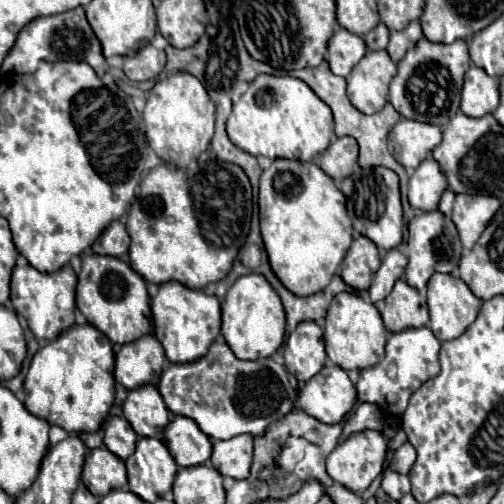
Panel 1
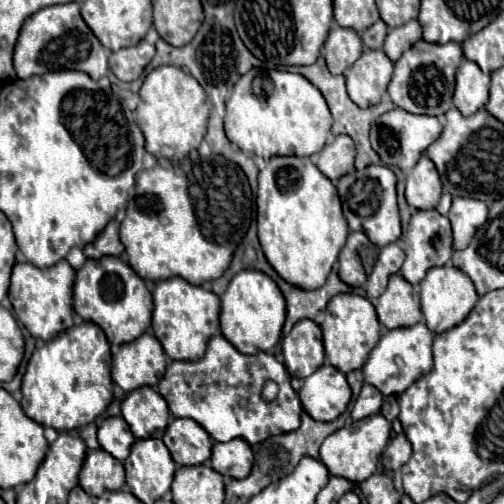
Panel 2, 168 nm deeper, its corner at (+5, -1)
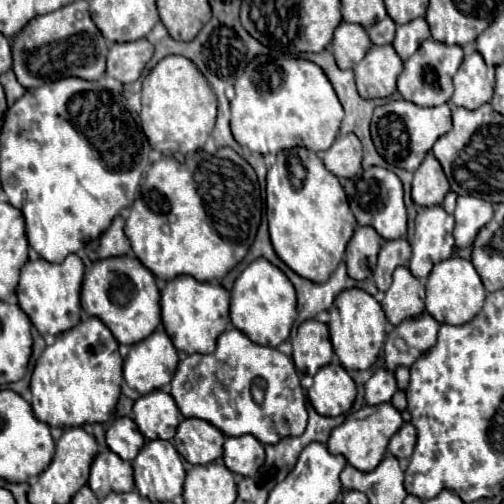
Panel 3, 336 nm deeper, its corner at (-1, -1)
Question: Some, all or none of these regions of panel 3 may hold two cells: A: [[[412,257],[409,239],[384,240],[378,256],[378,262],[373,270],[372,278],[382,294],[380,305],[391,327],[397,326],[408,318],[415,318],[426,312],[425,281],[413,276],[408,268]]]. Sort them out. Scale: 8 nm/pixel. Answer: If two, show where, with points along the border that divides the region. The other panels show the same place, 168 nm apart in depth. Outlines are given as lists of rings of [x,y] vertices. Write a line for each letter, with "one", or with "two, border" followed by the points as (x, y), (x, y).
A: two, border (407, 267), (399, 266), (392, 273), (390, 285), (381, 293)

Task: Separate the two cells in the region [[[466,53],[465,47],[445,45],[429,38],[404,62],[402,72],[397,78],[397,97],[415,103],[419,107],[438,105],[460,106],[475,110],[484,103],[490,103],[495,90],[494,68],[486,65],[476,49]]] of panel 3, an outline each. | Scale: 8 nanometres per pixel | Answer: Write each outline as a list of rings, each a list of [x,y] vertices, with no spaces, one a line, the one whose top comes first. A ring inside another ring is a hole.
[[[433,38],[423,41],[415,53],[404,62],[404,67],[396,82],[397,97],[415,103],[419,107],[451,105],[454,92],[453,76],[457,74],[465,53],[465,47],[459,45],[445,45]]]
[[[476,49],[471,51],[471,55],[469,52],[465,53],[457,74],[453,76],[454,92],[452,93],[451,105],[475,110],[484,103],[490,103],[494,95],[496,80],[494,68],[486,65],[483,57],[480,57]]]

